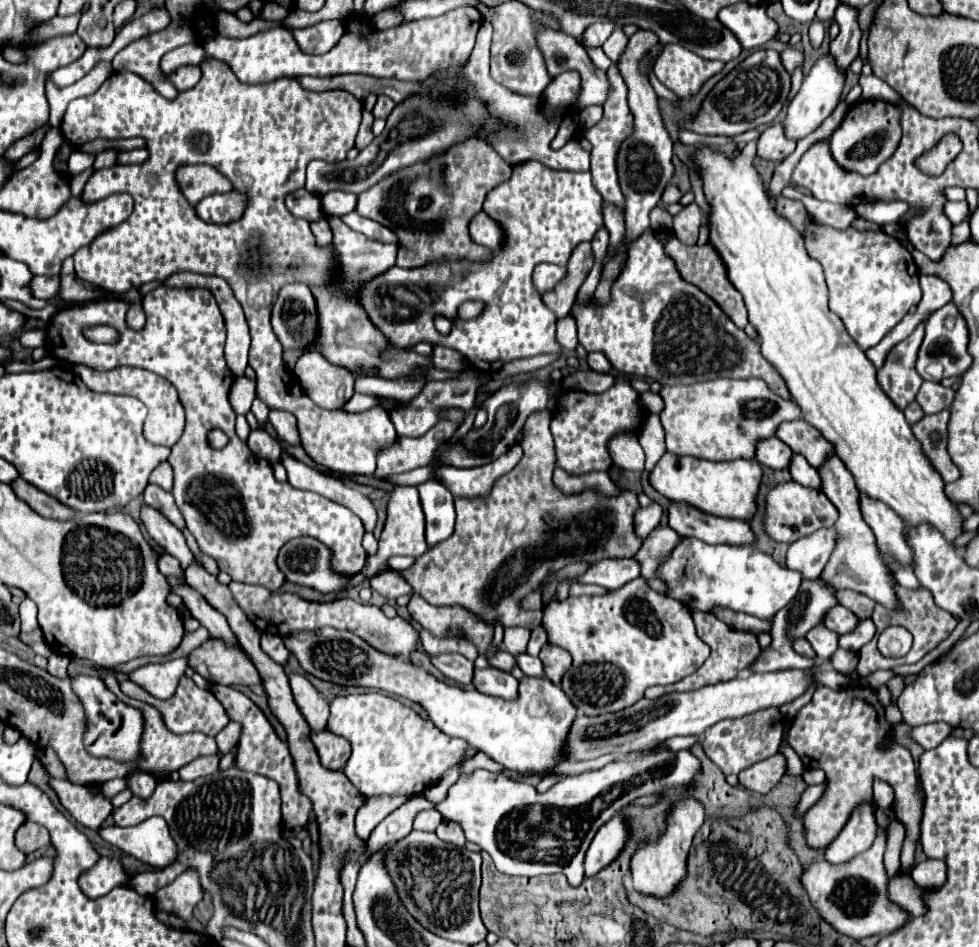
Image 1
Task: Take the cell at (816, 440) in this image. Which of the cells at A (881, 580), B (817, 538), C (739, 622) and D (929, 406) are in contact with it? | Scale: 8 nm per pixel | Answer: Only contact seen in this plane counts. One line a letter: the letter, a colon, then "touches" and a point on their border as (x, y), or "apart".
A: touches (826, 459)
B: apart
C: apart
D: apart

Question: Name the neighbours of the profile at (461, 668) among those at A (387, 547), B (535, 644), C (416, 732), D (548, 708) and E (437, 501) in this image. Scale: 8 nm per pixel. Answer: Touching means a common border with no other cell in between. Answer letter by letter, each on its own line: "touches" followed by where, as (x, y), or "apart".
A: apart
B: apart
C: apart
D: touches (460, 685)
E: apart

